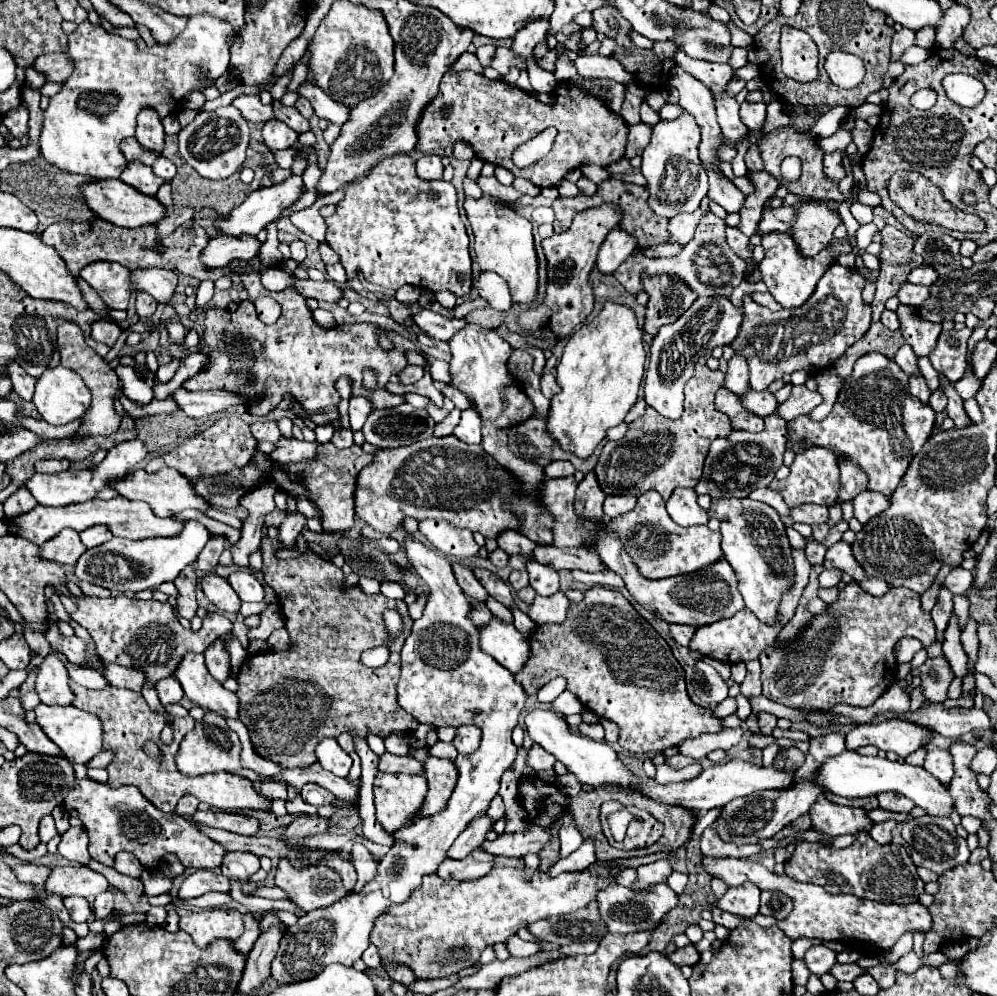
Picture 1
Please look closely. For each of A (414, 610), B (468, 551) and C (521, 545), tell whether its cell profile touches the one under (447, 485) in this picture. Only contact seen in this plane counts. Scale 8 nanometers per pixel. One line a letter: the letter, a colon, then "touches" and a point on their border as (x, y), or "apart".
A: apart
B: touches (449, 521)
C: touches (506, 529)

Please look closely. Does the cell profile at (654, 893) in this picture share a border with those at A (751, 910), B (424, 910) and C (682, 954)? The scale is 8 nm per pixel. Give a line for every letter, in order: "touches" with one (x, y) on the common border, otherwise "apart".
A: apart
B: touches (601, 888)
C: apart

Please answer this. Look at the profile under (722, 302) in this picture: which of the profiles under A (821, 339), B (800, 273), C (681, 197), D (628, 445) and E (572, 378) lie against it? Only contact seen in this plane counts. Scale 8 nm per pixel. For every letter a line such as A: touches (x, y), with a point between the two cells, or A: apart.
A: touches (739, 326)
B: apart
C: apart
D: touches (684, 395)
E: touches (643, 375)

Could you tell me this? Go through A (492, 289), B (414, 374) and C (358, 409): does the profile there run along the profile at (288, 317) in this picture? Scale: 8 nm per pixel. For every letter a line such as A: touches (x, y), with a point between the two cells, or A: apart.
A: apart
B: touches (403, 368)
C: touches (367, 397)

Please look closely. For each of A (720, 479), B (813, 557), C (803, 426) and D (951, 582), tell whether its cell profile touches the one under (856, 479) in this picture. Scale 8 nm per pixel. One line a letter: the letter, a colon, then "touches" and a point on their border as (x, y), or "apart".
A: apart
B: apart
C: touches (859, 467)
D: apart

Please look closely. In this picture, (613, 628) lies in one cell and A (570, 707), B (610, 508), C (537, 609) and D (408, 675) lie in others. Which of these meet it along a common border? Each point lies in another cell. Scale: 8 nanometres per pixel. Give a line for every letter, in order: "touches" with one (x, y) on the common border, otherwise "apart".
A: touches (577, 697)
B: apart
C: touches (555, 622)
D: touches (519, 686)

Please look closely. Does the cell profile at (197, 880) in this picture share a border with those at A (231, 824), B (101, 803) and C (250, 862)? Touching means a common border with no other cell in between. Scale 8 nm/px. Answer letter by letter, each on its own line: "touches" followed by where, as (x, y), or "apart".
A: apart
B: touches (201, 868)
C: touches (226, 876)

